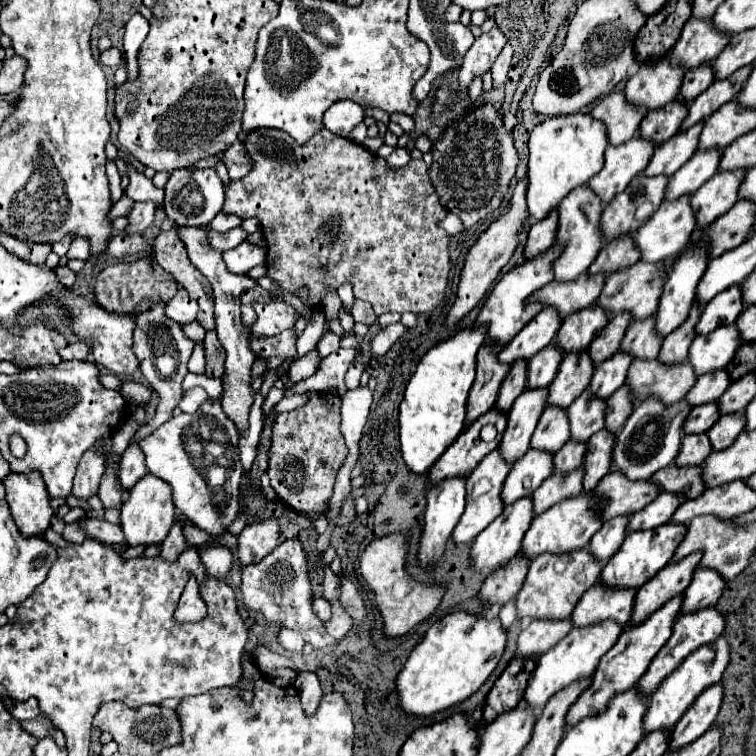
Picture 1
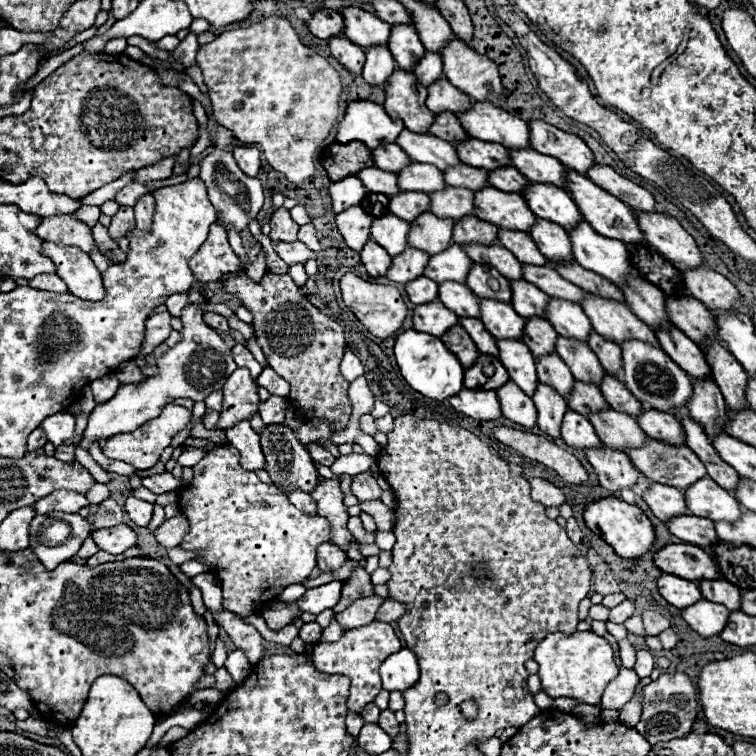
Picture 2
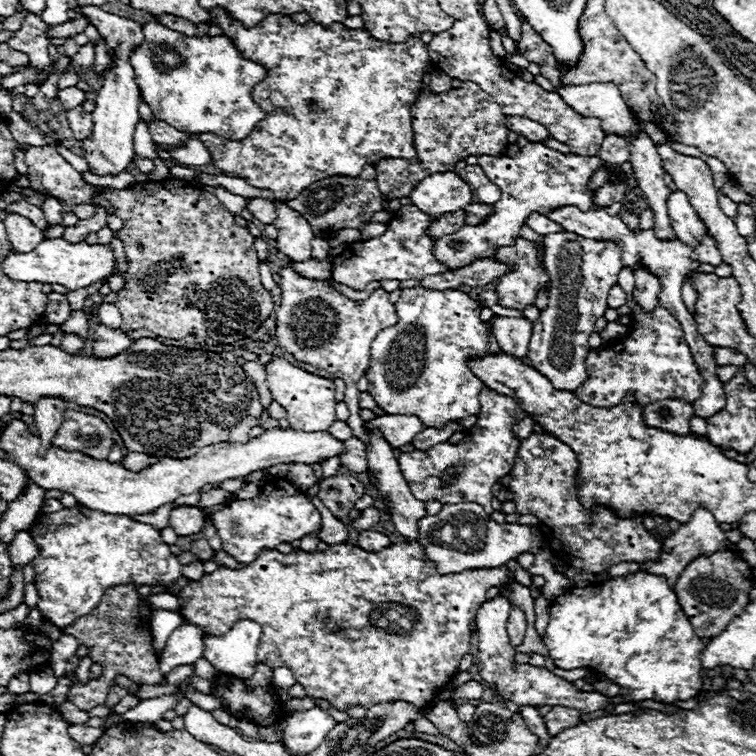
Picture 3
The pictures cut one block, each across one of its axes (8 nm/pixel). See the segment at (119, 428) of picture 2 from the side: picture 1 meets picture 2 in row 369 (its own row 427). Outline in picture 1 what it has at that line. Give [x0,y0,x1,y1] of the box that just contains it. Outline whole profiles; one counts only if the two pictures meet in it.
[140,394,242,578]

